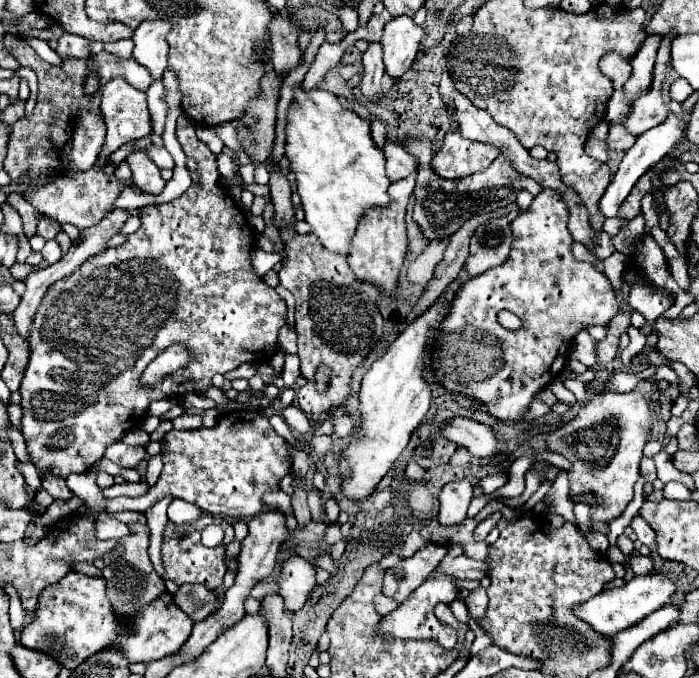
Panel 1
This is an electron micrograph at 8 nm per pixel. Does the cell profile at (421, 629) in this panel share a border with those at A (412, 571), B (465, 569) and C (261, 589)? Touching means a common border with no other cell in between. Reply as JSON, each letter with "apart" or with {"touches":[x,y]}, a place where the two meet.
{"A":{"touches":[414,589]},"B":{"touches":[446,574]},"C":"apart"}

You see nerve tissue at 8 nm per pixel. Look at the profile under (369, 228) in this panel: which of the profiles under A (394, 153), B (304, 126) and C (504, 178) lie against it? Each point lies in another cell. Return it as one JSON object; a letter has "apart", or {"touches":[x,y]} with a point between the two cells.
{"A":{"touches":[403,177]},"B":{"touches":[363,214]},"C":{"touches":[414,183]}}

